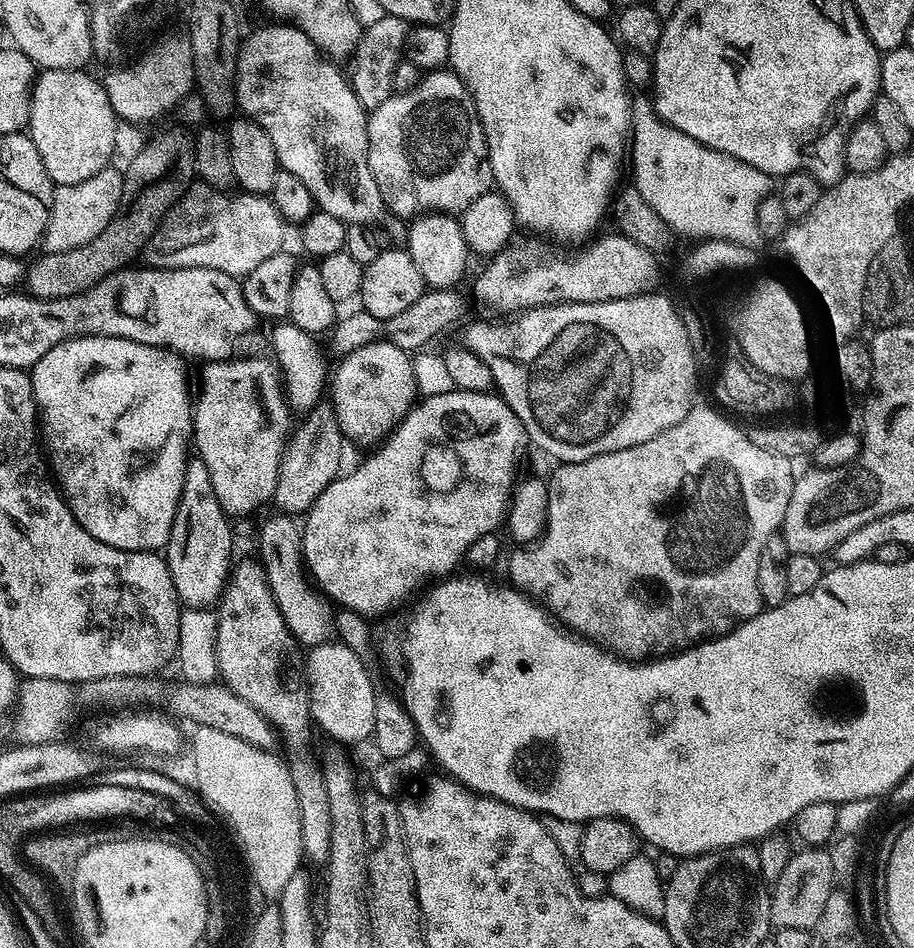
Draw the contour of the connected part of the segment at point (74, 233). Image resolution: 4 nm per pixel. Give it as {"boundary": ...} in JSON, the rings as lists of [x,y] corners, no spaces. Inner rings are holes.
{"boundary":[[[116,166],[98,170],[98,174],[94,174],[94,178],[86,178],[86,182],[59,185],[53,191],[52,204],[48,207],[48,225],[42,237],[43,251],[74,250],[74,246],[82,246],[90,242],[90,238],[98,238],[118,210],[123,185],[124,173]]]}

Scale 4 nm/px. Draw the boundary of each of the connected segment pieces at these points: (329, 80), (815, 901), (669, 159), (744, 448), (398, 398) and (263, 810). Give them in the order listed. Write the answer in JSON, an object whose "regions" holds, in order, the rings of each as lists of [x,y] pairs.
{"regions":[[[[291,22],[272,23],[276,24],[268,24],[249,36],[247,33],[240,45],[234,85],[239,111],[241,108],[247,119],[258,122],[258,126],[270,134],[277,165],[305,184],[319,211],[334,214],[334,218],[343,220],[345,225],[371,225],[371,220],[385,215],[386,205],[368,165],[369,113],[358,102],[345,73],[343,76],[332,65],[335,63],[322,55],[321,49],[301,28]]],[[[805,847],[797,851],[786,862],[786,870],[774,881],[770,888],[772,898],[772,922],[776,928],[807,928],[811,930],[823,910],[826,900],[834,889],[832,875],[836,868],[832,865],[834,856],[824,848]]],[[[633,107],[630,112],[630,164],[632,160],[631,183],[642,194],[644,201],[662,218],[673,233],[693,236],[699,242],[712,239],[725,239],[726,242],[741,243],[742,246],[756,248],[762,237],[758,228],[758,202],[766,198],[774,188],[773,177],[762,170],[722,154],[710,146],[702,146],[690,134],[682,134],[659,119],[651,107]]],[[[693,406],[682,422],[670,426],[670,430],[662,430],[662,434],[646,442],[638,442],[638,446],[626,446],[626,450],[614,450],[610,454],[598,454],[582,462],[556,466],[552,477],[546,480],[548,513],[544,533],[531,546],[516,550],[520,552],[509,558],[507,579],[521,592],[538,602],[542,601],[566,628],[599,642],[621,658],[644,662],[724,636],[762,611],[758,594],[758,558],[762,558],[762,546],[766,546],[768,539],[781,531],[784,523],[794,483],[792,464],[793,461],[787,456],[770,454],[770,450],[754,446],[749,435],[744,433],[743,436],[726,417],[719,416],[714,409]]],[[[377,338],[373,344],[354,350],[339,361],[336,373],[330,376],[330,401],[337,414],[337,420],[345,437],[359,445],[376,446],[404,419],[404,416],[417,403],[418,393],[412,370],[412,356],[391,344],[387,338]]],[[[205,724],[195,729],[192,736],[192,768],[196,771],[195,791],[199,792],[208,807],[209,813],[221,816],[225,825],[233,822],[240,831],[248,850],[249,863],[252,864],[254,878],[251,883],[260,887],[266,895],[279,897],[286,882],[301,871],[304,851],[302,850],[302,822],[298,814],[298,794],[294,790],[292,773],[289,765],[283,764],[275,755],[275,751],[259,748],[250,742],[242,742],[242,738],[234,738],[234,734],[222,734],[222,730],[214,730]]]]}

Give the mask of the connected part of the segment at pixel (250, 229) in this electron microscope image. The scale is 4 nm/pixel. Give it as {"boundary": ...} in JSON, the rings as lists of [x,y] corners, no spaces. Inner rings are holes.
{"boundary":[[[203,182],[193,183],[192,187],[184,193],[184,197],[171,208],[166,214],[166,218],[158,226],[158,230],[148,239],[146,249],[147,263],[153,268],[205,268],[206,270],[218,270],[227,276],[235,276],[242,278],[246,274],[250,274],[250,270],[254,270],[254,266],[259,266],[260,263],[266,262],[266,258],[270,258],[270,254],[281,251],[285,247],[284,244],[284,228],[286,222],[281,218],[280,211],[272,205],[271,199],[267,195],[257,194],[255,192],[246,192],[236,190],[236,193],[231,196],[231,191],[221,190],[219,188],[211,188],[209,184]]]}

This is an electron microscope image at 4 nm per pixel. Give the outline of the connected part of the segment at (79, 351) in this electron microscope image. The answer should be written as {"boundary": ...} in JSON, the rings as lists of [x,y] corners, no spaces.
{"boundary":[[[79,336],[73,340],[62,341],[58,346],[54,346],[54,350],[50,350],[50,354],[42,354],[42,358],[30,369],[38,424],[42,429],[42,444],[46,449],[46,460],[50,465],[51,475],[68,503],[69,510],[72,511],[72,517],[95,540],[106,542],[106,546],[114,546],[127,552],[155,552],[167,545],[174,514],[178,510],[182,494],[185,466],[190,459],[194,400],[190,392],[188,396],[188,376],[184,373],[184,364],[181,356],[169,348],[155,348],[149,344],[113,336]]]}

